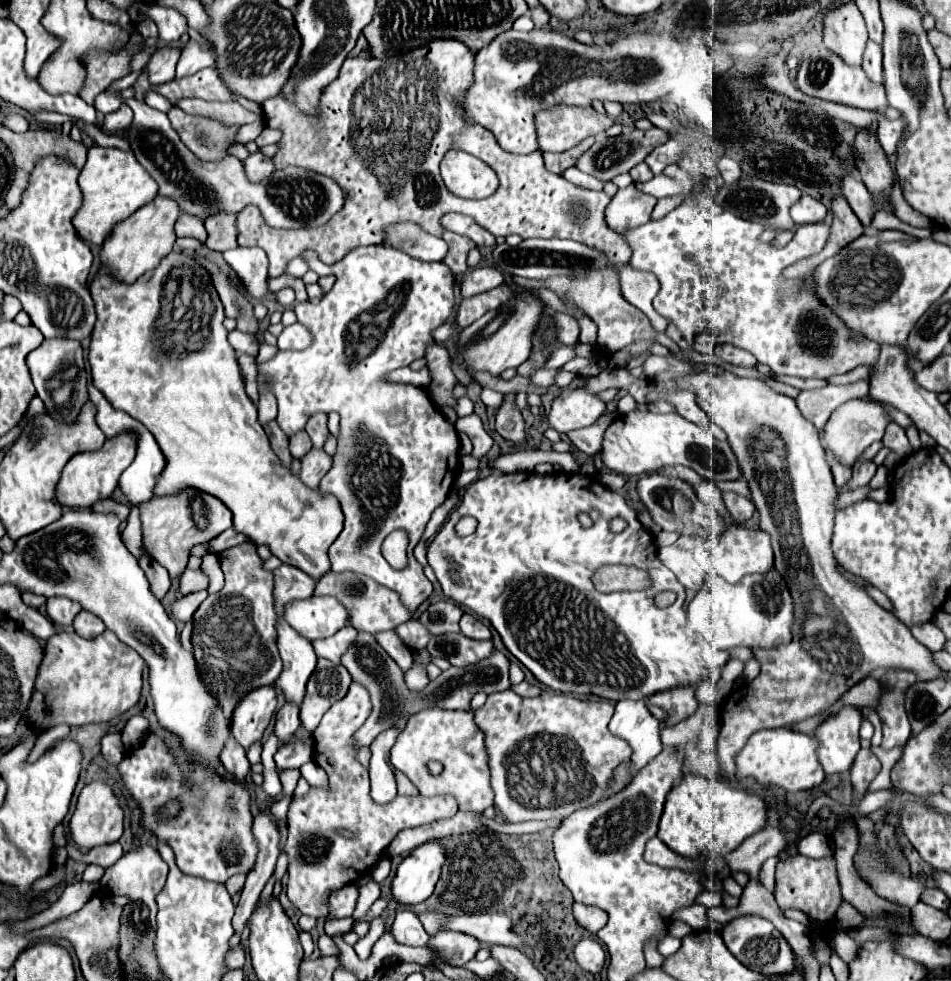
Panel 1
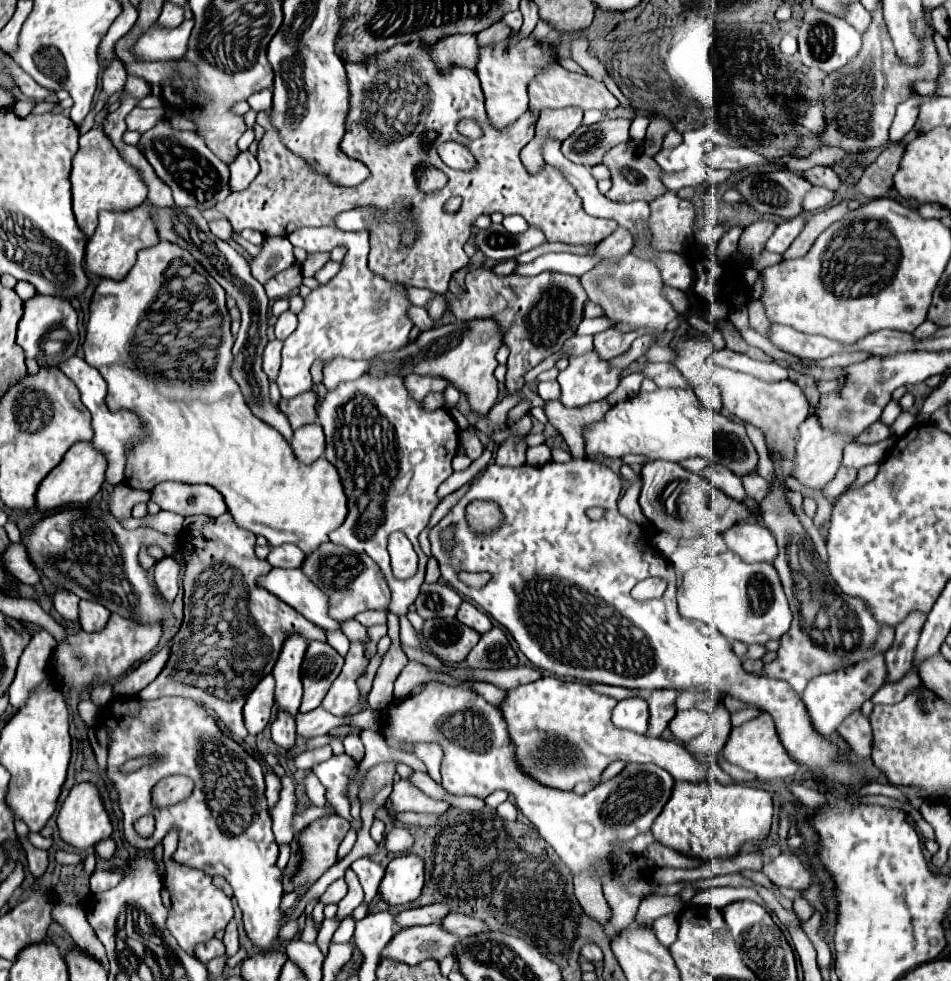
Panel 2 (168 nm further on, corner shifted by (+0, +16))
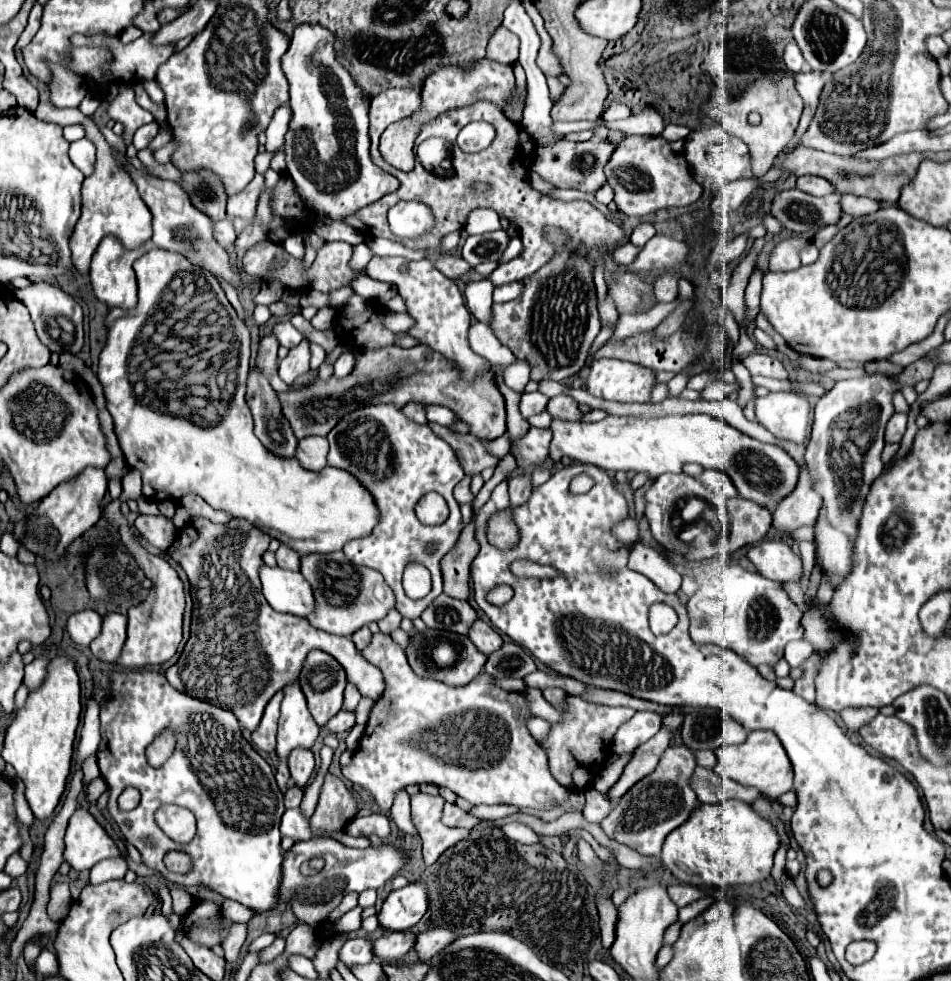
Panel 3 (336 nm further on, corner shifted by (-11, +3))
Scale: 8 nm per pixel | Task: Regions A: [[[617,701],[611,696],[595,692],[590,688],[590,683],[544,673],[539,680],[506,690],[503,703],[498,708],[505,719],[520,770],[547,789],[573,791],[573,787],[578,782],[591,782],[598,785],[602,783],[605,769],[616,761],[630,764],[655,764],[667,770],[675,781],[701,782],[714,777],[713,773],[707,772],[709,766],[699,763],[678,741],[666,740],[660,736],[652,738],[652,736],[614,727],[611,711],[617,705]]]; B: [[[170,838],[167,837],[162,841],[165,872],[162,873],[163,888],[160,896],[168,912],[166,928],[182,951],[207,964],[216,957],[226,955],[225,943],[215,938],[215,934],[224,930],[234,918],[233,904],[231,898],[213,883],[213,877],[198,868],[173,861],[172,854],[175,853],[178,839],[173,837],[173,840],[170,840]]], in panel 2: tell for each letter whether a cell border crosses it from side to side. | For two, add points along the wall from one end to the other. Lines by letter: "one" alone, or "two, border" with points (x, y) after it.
A: one
B: two, border (214, 937), (199, 943), (194, 948), (195, 956)

